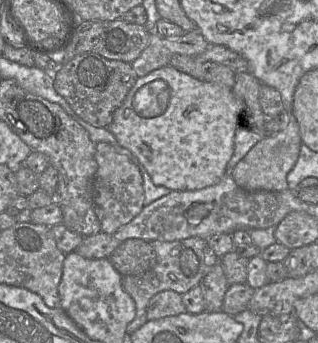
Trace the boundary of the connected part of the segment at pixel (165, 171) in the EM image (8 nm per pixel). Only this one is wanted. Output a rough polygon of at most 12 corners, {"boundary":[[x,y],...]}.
{"boundary":[[172,66],[137,78],[107,128],[155,185],[227,174],[231,88]]}

